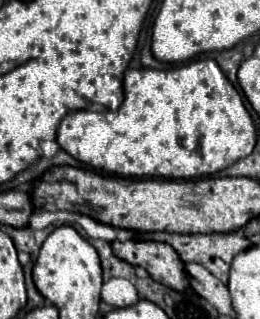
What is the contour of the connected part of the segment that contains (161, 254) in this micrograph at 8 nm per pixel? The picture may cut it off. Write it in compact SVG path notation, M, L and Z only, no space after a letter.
M114 240L112 250L120 260L132 266L146 268L154 280L178 292L188 288L184 264L180 256L174 252L174 248L170 248L168 244L154 240Z

